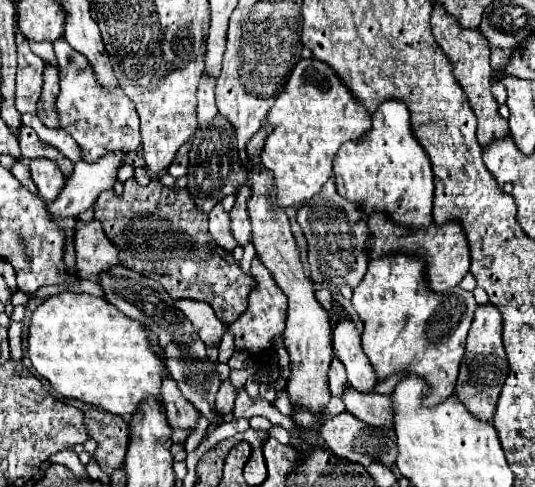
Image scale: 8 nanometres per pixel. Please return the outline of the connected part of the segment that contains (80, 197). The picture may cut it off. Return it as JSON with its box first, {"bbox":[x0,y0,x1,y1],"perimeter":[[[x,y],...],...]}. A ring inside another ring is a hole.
{"bbox":[48,153,124,217],"perimeter":[[[108,153],[96,163],[78,161],[74,173],[68,177],[62,197],[48,205],[54,217],[76,217],[86,211],[102,191],[112,189],[116,183],[116,171],[124,163],[124,153]]]}

